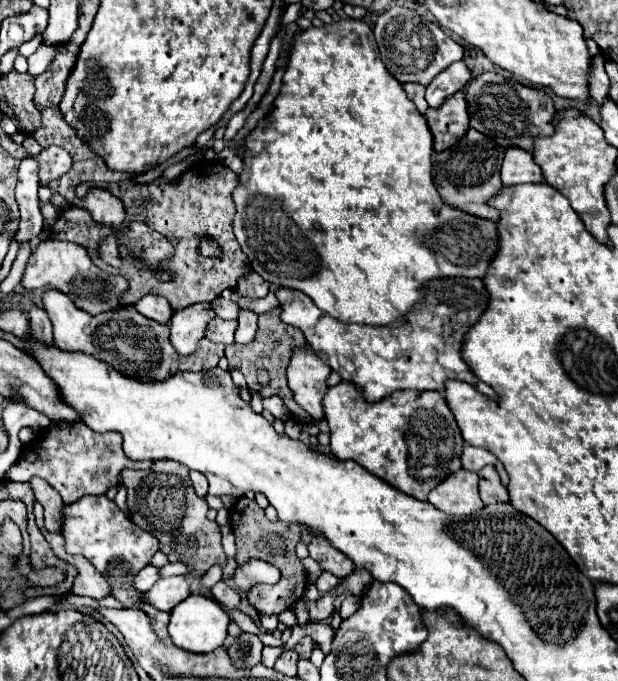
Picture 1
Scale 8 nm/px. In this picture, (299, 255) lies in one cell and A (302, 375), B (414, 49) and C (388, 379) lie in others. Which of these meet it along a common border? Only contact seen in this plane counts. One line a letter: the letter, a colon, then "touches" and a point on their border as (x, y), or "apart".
A: apart
B: touches (381, 58)
C: touches (369, 324)

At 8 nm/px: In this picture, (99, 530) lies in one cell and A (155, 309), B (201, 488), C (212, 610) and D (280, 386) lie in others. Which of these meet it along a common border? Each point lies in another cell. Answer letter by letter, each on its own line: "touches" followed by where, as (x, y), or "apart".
A: apart
B: apart
C: touches (167, 625)
D: apart

